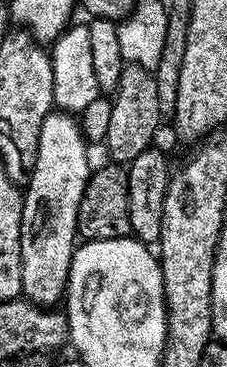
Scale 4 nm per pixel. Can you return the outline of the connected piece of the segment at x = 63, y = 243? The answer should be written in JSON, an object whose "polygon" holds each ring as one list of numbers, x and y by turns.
{"polygon":[[106,101,94,102,89,108,85,108,82,114,78,115,77,120,74,115,55,110,47,114,45,123,41,126,41,135,38,137,37,161,33,168,33,176,24,189,21,216,22,297,35,306,58,307,67,293,67,277,77,245,81,196,84,195,84,188,86,188,91,175,83,134,91,142,102,143,107,136,108,109,109,106]]}

